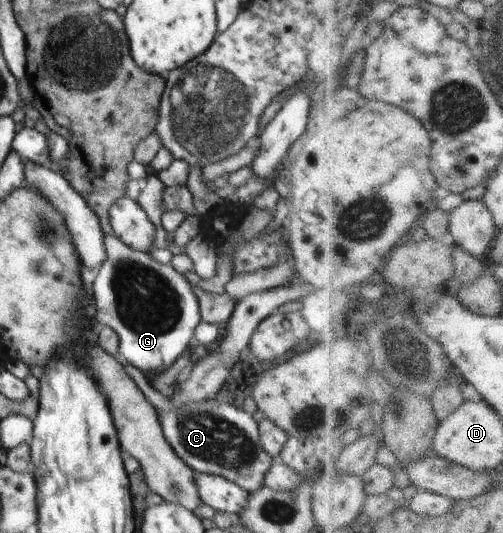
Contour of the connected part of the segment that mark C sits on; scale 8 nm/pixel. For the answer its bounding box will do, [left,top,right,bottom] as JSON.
[124,363,275,494]

